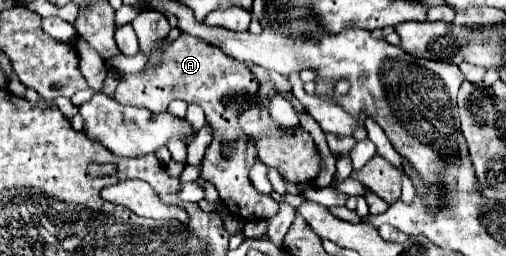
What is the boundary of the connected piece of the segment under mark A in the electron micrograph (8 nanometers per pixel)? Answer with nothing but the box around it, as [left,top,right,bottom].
[116,34,280,220]

